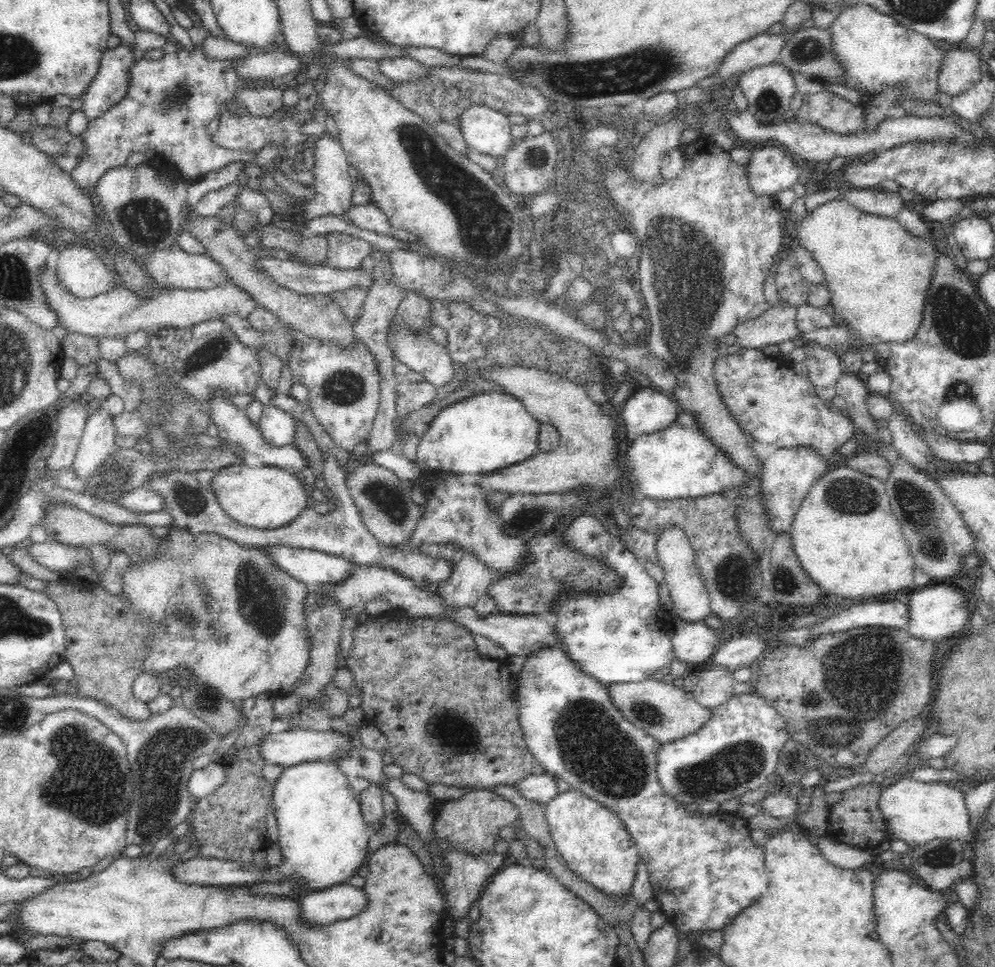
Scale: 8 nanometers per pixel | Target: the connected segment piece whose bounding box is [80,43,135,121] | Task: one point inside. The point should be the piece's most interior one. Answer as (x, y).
(109, 85)

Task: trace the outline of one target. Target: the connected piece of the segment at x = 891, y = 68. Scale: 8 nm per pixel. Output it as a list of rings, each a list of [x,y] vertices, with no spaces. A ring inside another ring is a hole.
[[[862,3],[842,9],[826,29],[832,43],[830,51],[843,70],[842,85],[862,93],[864,100],[892,87],[900,89],[895,101],[898,108],[906,99],[914,103],[938,99],[938,75],[945,52],[933,39],[903,27],[896,19]]]

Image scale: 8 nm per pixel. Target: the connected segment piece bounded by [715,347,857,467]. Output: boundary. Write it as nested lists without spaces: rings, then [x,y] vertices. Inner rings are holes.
[[[742,347],[736,354],[725,353],[715,364],[715,377],[730,415],[744,432],[762,444],[813,448],[832,467],[843,459],[836,455],[836,448],[857,435],[854,423],[843,410],[832,412],[829,405],[818,399],[809,377],[799,376],[791,366],[775,356],[764,355],[759,349]]]

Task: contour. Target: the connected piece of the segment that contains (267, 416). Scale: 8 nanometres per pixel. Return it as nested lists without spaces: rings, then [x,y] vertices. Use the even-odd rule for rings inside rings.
[[[272,405],[265,406],[264,414],[258,420],[257,425],[262,438],[268,444],[284,448],[294,440],[294,418]]]

